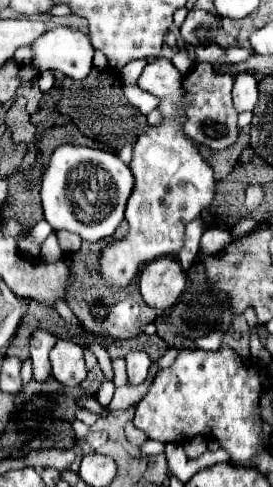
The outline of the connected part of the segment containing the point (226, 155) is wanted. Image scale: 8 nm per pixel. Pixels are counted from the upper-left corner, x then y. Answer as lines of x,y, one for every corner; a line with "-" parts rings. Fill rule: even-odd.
245,127
245,129
241,129
239,131
239,139
231,145
231,147
227,147
227,149
223,149
223,151
211,151
211,149
207,149
207,147
203,147
203,145
197,145
197,149
199,149
199,153
203,155
203,159
213,167
213,177
219,181
219,179
223,179
225,175
229,175
229,171
233,169
233,165
237,163
237,157
241,155
241,151
245,149
249,145
249,127

